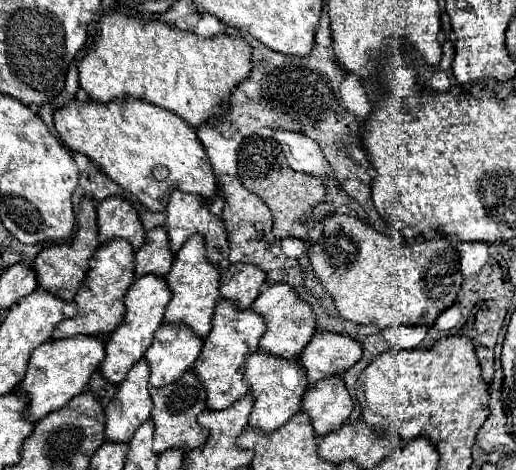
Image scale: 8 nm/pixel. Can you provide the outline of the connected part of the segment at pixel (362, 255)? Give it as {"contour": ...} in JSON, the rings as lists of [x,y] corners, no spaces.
{"contour":[[[332,214],[324,220],[322,238],[310,248],[310,262],[316,278],[322,282],[328,296],[334,300],[338,314],[344,320],[356,324],[372,324],[380,330],[390,326],[432,326],[434,320],[456,302],[462,278],[456,250],[452,250],[456,238],[432,238],[428,242],[394,240],[376,232],[360,218]]]}

